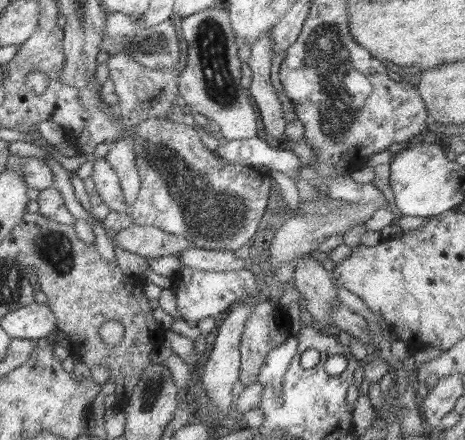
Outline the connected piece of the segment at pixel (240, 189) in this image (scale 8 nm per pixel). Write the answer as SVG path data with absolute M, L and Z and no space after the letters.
M161 117L148 118L144 121L137 129L135 127L130 128L130 133L133 139L133 150L136 154L136 167L138 168L138 173L142 178L142 186L138 197L135 202L131 205L129 210L132 222L135 225L155 227L163 232L173 234L175 236L181 236L191 241L192 246L197 248L203 248L205 250L214 251L227 251L227 250L237 250L247 244L253 238L261 218L263 218L264 210L267 208L267 202L269 202L269 194L271 194L271 176L262 173L258 168L248 167L242 164L231 164L230 162L224 161L217 153L212 150L207 149L199 137L199 132L197 132L195 127L185 125L185 123L177 123L172 121L171 118L162 119Z

